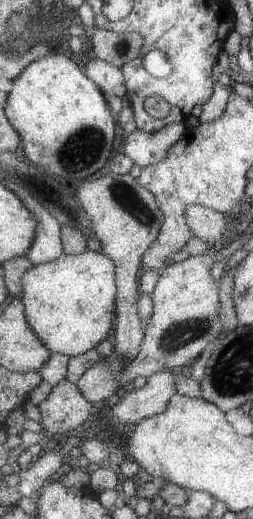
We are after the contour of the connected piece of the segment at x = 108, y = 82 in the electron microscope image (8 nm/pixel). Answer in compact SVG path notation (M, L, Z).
M95 57L87 63L85 72L102 88L106 97L127 98L128 90L122 67Z

